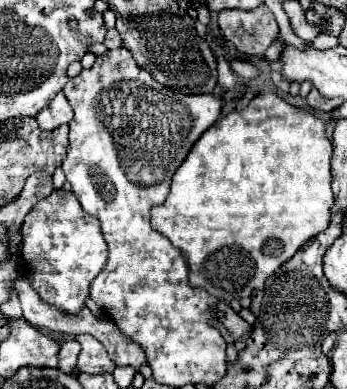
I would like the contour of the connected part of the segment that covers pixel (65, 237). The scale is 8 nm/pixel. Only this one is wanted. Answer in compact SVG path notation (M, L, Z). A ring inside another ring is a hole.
M52 190L50 196L38 200L26 214L22 224L22 262L26 266L32 288L40 300L50 306L60 306L64 312L78 316L86 298L90 298L90 284L106 266L108 244L102 238L98 218L90 218L74 192Z

